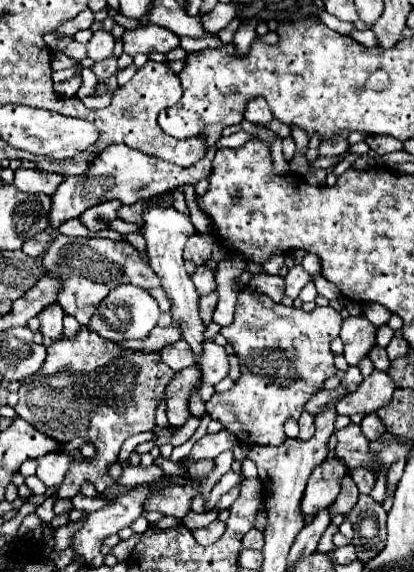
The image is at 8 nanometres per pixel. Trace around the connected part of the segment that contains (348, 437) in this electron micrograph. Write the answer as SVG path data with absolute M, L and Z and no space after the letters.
M351 423L343 429L335 431L337 437L337 447L335 447L335 457L347 467L353 469L357 465L363 467L371 467L379 471L379 461L377 457L369 451L369 441L367 437L361 433L359 425Z

